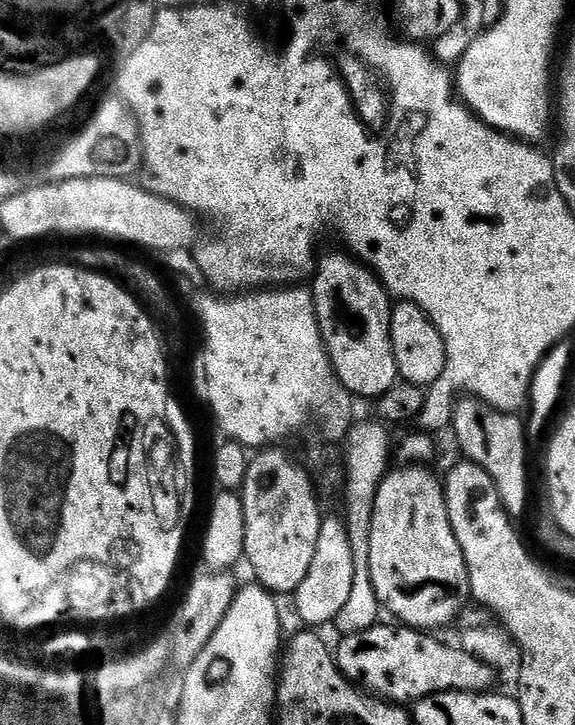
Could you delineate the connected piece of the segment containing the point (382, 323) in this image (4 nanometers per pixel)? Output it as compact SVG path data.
M343 251L340 252L332 252L329 256L321 255L316 271L310 280L312 301L318 318L318 330L322 334L324 348L328 351L328 361L332 363L338 382L352 393L353 397L360 399L361 396L362 399L372 402L385 396L398 382L398 366L394 362L394 350L390 338L390 322L394 304L388 289L377 279L376 273L367 264L360 263L359 260Z

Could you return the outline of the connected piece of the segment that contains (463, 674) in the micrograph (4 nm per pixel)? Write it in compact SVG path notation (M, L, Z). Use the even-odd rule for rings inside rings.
M380 622L375 628L350 634L339 642L334 648L334 659L340 675L365 693L400 706L411 705L436 692L484 692L497 683L490 663L465 651L450 650L424 630L407 626L392 629Z

